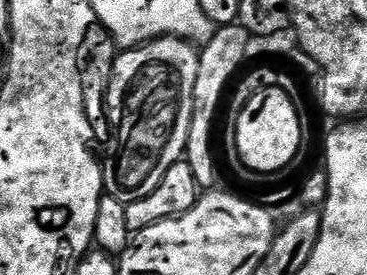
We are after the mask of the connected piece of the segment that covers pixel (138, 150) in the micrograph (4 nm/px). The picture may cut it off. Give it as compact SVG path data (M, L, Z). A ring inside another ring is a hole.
M165 37L124 49L116 57L105 95L105 114L111 117L111 130L115 133L115 166L108 165L103 172L106 197L126 204L149 196L149 192L161 184L161 176L165 176L165 172L169 172L169 168L186 155L199 55L200 51L192 43L181 38Z

